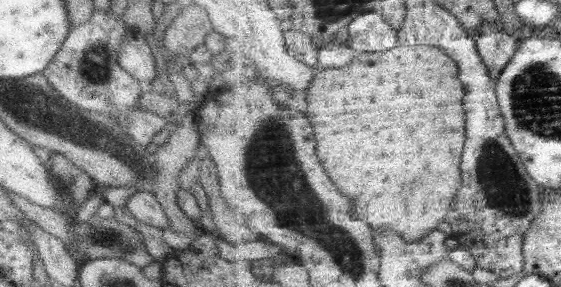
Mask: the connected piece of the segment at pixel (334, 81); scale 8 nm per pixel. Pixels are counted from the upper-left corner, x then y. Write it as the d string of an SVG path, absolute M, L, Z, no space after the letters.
M400 44L386 52L360 53L341 69L319 68L307 91L308 114L319 137L323 165L332 181L354 201L358 218L377 230L391 228L408 242L423 240L446 221L464 185L462 163L468 142L465 89L458 61L433 45Z

